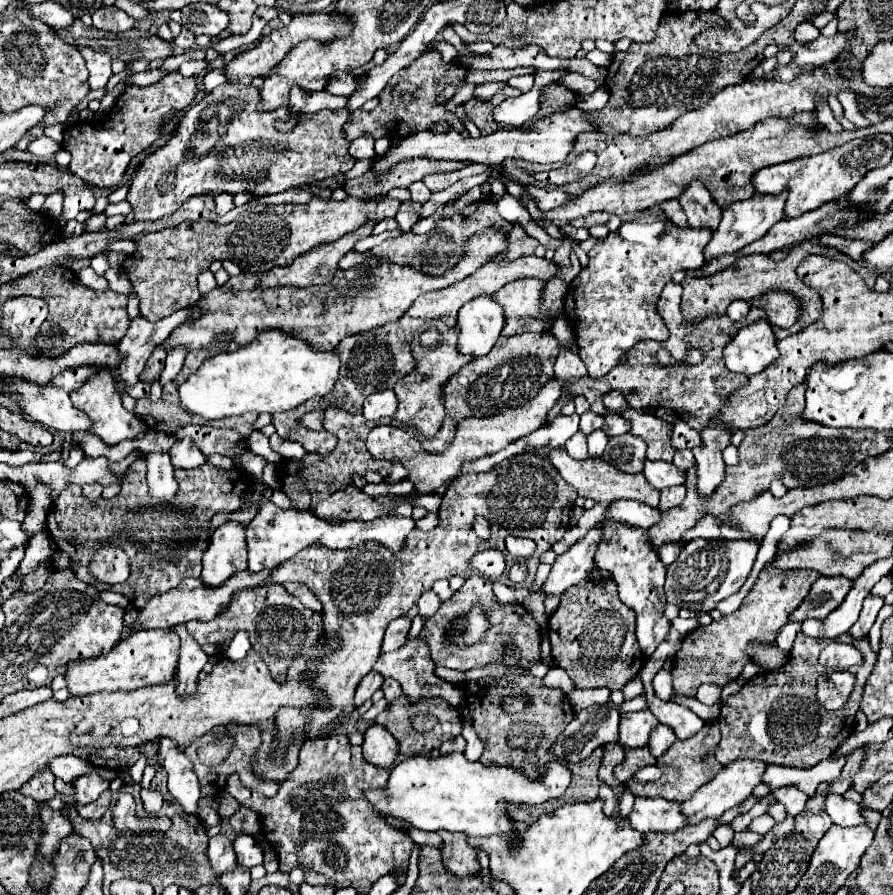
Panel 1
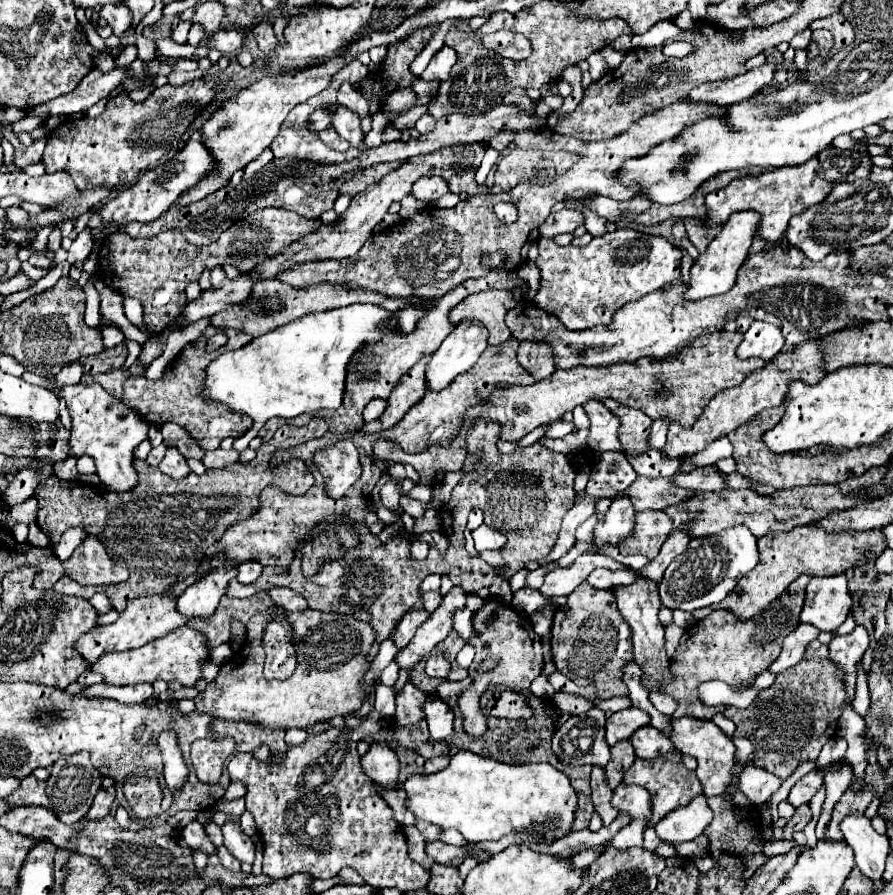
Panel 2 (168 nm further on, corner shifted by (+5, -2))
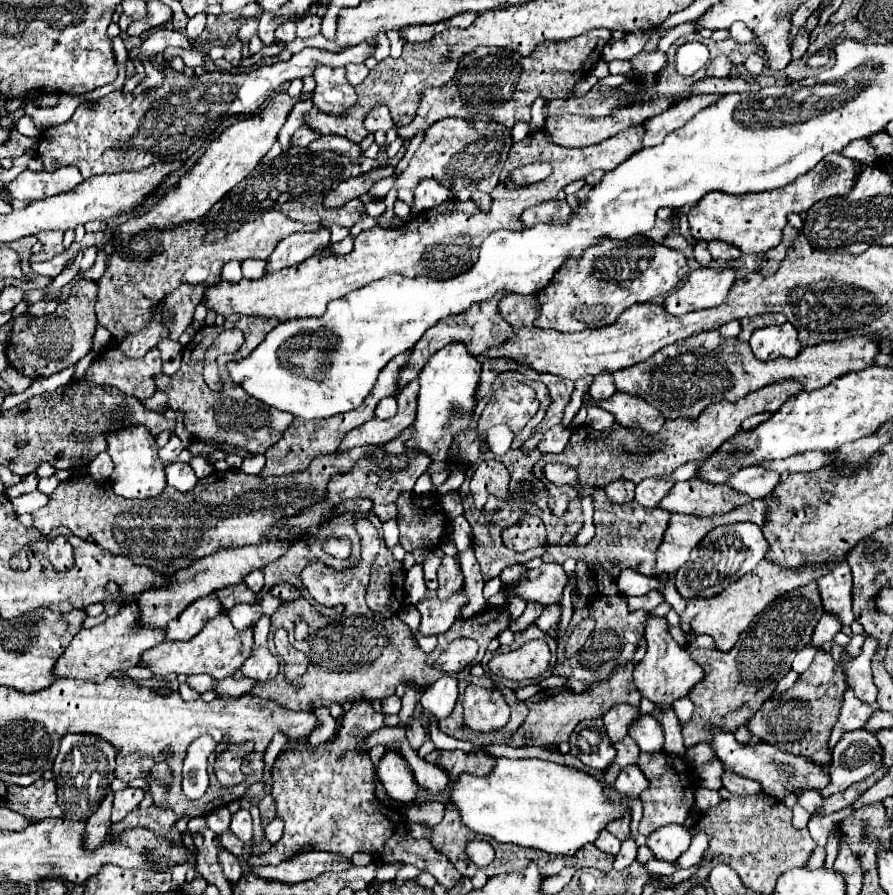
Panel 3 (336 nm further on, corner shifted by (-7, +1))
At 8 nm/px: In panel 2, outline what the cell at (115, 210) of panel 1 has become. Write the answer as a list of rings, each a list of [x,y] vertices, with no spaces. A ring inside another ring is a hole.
[[[86,227],[72,242],[72,245],[68,250],[67,261],[71,265],[77,261],[84,261],[91,251],[93,251],[91,228]]]

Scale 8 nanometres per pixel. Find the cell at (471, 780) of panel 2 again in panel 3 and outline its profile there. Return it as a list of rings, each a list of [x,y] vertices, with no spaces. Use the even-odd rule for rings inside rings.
[[[494,758],[496,764],[490,774],[458,774],[450,784],[450,804],[456,806],[460,820],[472,832],[480,836],[494,838],[496,842],[510,842],[526,848],[538,848],[556,856],[574,856],[578,848],[590,844],[598,838],[598,832],[606,828],[610,820],[624,814],[628,804],[616,804],[602,794],[602,784],[584,770],[562,766],[556,762],[546,762],[538,758]]]

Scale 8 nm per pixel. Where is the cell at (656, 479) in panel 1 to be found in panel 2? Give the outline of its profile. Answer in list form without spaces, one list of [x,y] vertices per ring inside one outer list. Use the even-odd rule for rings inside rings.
[[[714,467],[696,469],[694,473],[676,473],[674,483],[678,487],[702,491],[702,493],[714,493],[720,489],[728,489],[724,475],[720,475],[720,471],[716,471]]]

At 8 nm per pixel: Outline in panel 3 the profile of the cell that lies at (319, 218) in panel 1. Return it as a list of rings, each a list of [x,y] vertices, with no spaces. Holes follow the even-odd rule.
[[[270,210],[262,216],[258,216],[254,222],[244,224],[240,230],[228,234],[226,238],[204,246],[200,240],[200,222],[194,224],[182,224],[172,230],[142,230],[134,236],[134,240],[128,244],[130,252],[140,254],[146,250],[154,250],[150,258],[136,260],[134,256],[126,258],[122,254],[114,254],[106,266],[103,276],[98,280],[99,292],[96,302],[96,316],[98,324],[106,326],[116,342],[122,342],[124,336],[136,334],[138,330],[144,330],[150,320],[152,312],[160,306],[160,302],[166,298],[166,294],[174,292],[180,284],[208,284],[214,286],[220,280],[222,266],[230,260],[244,262],[246,258],[254,260],[266,260],[274,246],[286,238],[286,234],[292,232],[316,232],[318,224],[302,224],[296,220],[286,218],[278,210]]]

